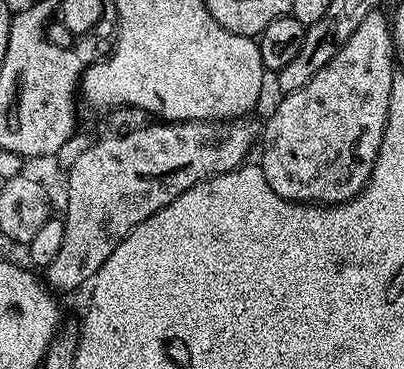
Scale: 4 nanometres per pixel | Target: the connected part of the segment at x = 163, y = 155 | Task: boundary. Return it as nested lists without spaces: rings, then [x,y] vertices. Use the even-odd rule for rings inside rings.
[[[245,119],[236,120],[184,120],[181,122],[155,122],[142,130],[132,130],[131,132],[123,132],[120,136],[110,136],[106,139],[99,139],[92,143],[88,150],[84,150],[79,157],[70,163],[70,173],[68,174],[68,208],[64,215],[64,242],[60,246],[60,254],[56,254],[56,258],[52,258],[52,262],[44,270],[44,280],[47,285],[55,293],[70,292],[73,288],[78,288],[81,284],[89,285],[93,281],[94,275],[100,270],[100,266],[104,266],[104,262],[108,262],[108,254],[112,254],[112,250],[116,250],[116,246],[124,237],[130,233],[133,228],[140,222],[144,222],[144,218],[148,218],[152,214],[156,214],[156,210],[160,210],[164,206],[168,206],[168,202],[172,202],[176,198],[180,198],[180,194],[184,194],[192,186],[196,186],[198,181],[206,180],[210,176],[219,176],[225,172],[230,172],[233,168],[241,168],[247,163],[250,147],[255,147],[256,132],[246,125]]]

